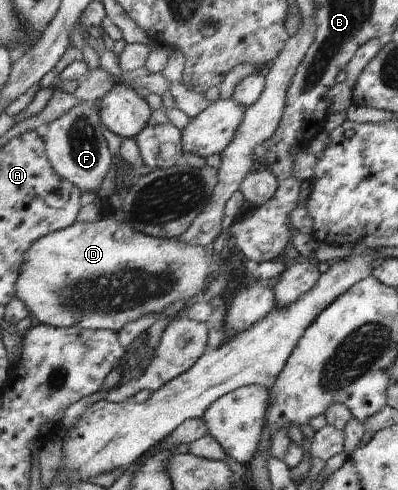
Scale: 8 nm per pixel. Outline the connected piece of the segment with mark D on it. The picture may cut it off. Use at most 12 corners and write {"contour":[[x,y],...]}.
{"contour":[[104,217],[40,237],[16,297],[110,329],[196,296],[212,249]]}

